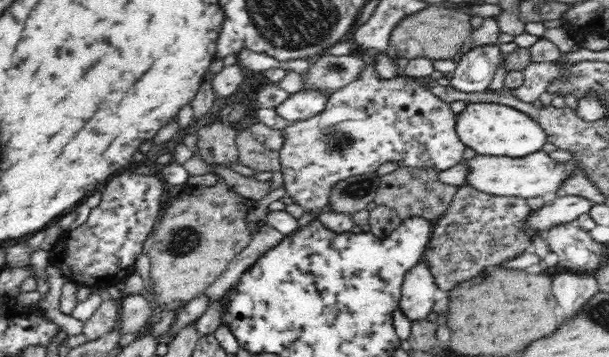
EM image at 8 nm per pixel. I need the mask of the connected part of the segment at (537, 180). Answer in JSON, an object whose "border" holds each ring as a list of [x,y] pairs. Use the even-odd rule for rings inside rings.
{"border":[[[537,151],[522,157],[475,155],[465,161],[467,175],[464,184],[477,192],[490,196],[507,196],[529,198],[549,198],[559,190],[561,181],[569,173],[580,173],[580,169],[574,166],[574,160],[564,165],[556,164],[547,157],[547,153]]]}

